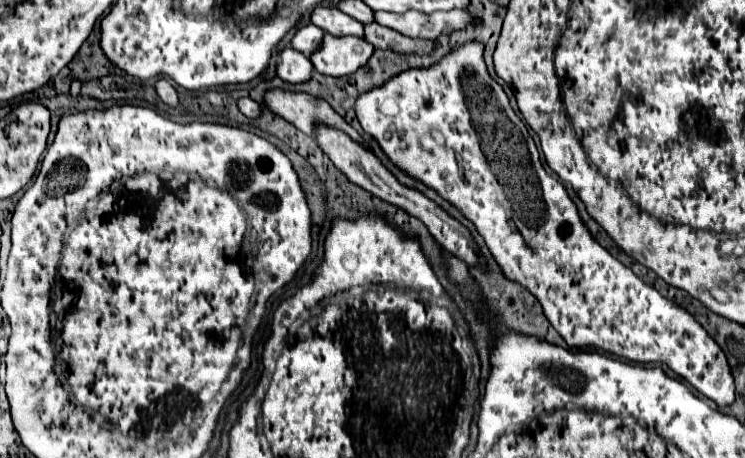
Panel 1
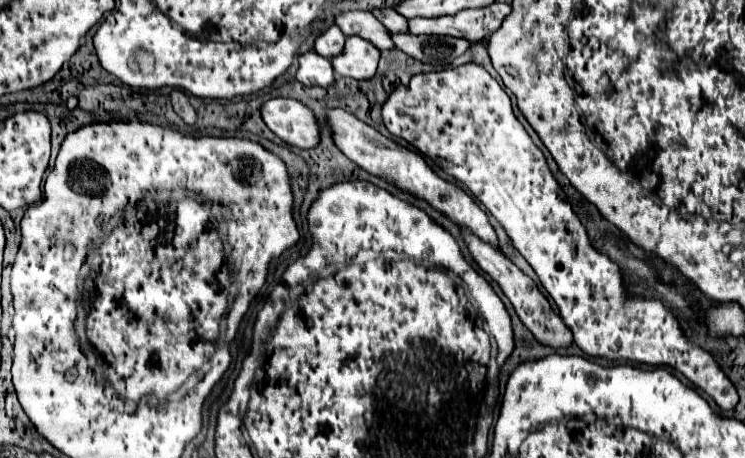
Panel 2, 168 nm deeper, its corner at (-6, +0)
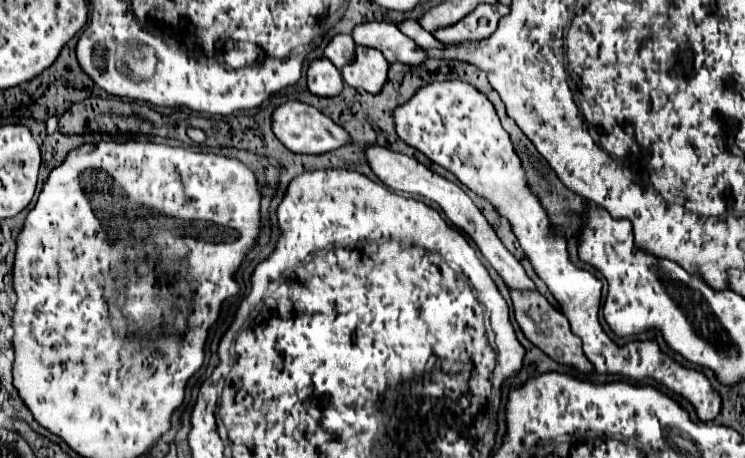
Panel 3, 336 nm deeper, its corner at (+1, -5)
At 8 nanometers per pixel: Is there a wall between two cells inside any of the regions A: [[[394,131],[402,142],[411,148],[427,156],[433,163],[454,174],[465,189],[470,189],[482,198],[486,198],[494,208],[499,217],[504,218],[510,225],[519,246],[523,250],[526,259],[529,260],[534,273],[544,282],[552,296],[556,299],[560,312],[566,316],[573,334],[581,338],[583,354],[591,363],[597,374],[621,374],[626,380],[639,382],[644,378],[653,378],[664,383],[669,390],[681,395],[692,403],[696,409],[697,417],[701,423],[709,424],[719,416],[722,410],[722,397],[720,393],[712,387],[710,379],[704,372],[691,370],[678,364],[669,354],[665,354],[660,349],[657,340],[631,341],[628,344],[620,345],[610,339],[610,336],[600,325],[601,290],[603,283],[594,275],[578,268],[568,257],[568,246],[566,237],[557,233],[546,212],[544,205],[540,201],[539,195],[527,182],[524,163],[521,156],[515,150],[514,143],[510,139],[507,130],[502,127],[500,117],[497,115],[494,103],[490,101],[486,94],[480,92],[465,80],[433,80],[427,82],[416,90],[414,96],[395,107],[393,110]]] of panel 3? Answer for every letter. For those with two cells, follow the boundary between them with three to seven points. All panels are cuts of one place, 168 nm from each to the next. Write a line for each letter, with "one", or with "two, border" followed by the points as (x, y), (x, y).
A: one

